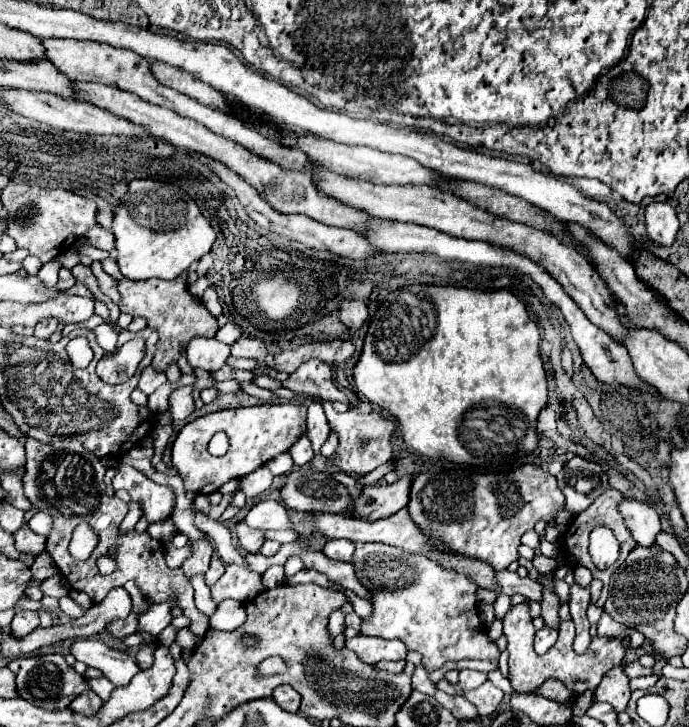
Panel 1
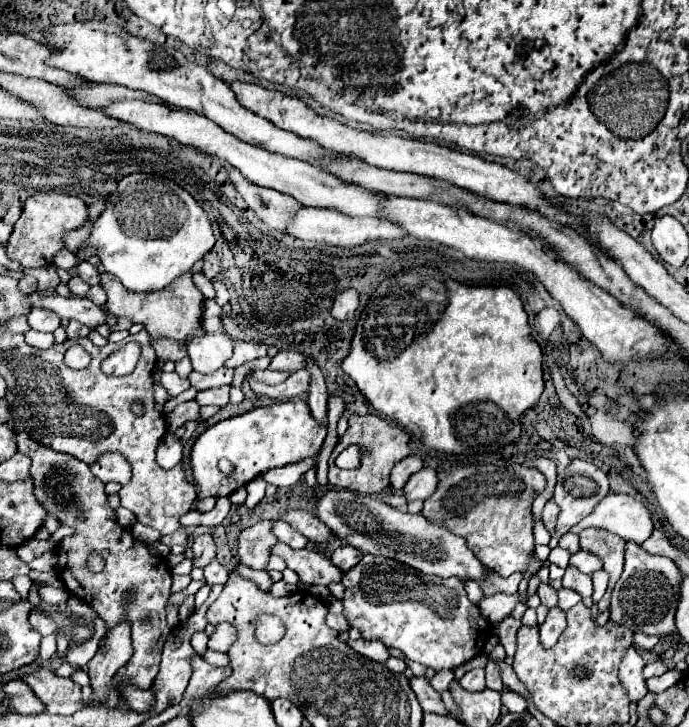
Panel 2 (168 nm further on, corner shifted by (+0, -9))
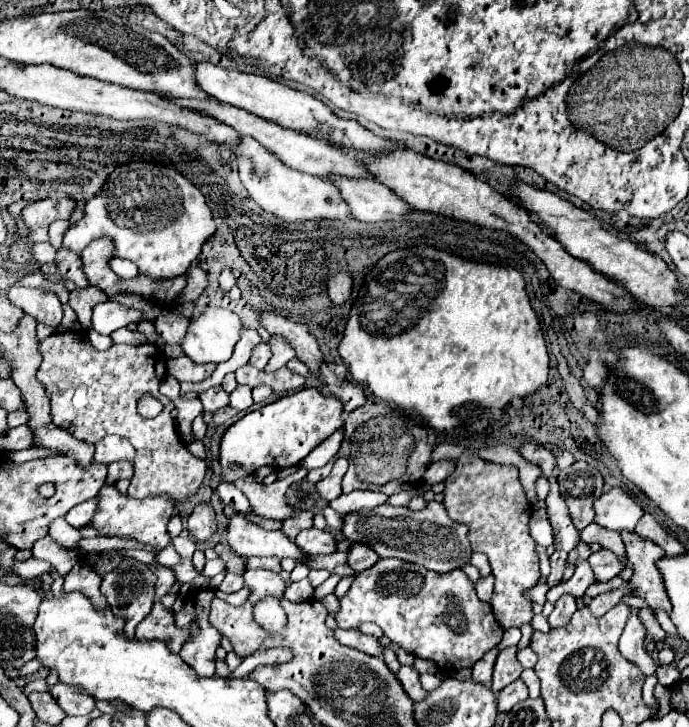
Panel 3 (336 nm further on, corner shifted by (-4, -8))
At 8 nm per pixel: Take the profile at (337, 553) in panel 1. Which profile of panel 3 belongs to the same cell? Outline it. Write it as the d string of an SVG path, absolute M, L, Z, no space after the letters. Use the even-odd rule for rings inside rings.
M353 543L349 547L349 553L347 553L347 565L355 573L359 573L363 569L369 569L377 559L379 559L379 555L371 547L367 547L363 543Z

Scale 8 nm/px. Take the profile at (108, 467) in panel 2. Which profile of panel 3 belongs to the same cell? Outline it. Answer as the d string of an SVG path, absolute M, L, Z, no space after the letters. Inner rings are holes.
M109 435L99 445L95 445L95 463L99 465L109 465L117 461L135 461L135 449L133 445L117 435Z

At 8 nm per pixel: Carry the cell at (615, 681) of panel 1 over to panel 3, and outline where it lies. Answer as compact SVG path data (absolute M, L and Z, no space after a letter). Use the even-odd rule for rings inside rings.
M633 609L629 621L623 629L623 635L619 639L619 651L627 661L637 665L645 677L651 677L651 675L655 675L657 661L651 659L651 655L647 653L643 643L645 643L645 629L637 617L637 609Z

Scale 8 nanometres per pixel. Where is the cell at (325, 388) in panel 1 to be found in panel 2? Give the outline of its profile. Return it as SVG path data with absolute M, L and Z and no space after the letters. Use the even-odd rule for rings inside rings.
M307 370L293 372L285 382L275 384L275 386L269 386L269 384L263 384L255 378L249 378L249 386L251 386L251 390L255 390L259 394L265 394L269 398L275 398L275 400L291 400L291 398L307 392L309 374L307 374Z

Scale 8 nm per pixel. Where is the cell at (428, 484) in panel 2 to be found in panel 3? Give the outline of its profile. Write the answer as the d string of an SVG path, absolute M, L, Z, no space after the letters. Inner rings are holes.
M437 461L437 463L431 463L425 473L423 473L423 485L437 485L437 483L443 483L455 469L455 463L451 461Z

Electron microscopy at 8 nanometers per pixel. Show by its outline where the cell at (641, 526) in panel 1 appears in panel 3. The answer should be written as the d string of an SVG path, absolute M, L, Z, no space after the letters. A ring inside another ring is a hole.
M611 487L595 503L595 523L611 531L635 531L639 519L645 515L639 503L621 487Z

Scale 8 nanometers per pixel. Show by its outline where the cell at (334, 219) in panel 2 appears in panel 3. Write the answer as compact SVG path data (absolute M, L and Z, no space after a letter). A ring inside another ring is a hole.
M241 137L241 147L237 149L239 157L239 175L245 185L249 196L265 211L293 223L305 223L315 219L327 221L339 221L349 223L353 221L351 209L347 209L347 203L343 197L339 197L339 189L335 185L329 185L329 181L323 181L319 177L299 173L283 165L277 157L273 157L259 141L253 137Z

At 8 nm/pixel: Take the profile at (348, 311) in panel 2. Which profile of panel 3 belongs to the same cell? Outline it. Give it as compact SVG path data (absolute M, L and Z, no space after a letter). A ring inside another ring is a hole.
M337 273L335 277L331 277L327 293L329 293L329 299L333 301L335 307L345 305L351 297L351 291L353 291L353 279L349 273Z

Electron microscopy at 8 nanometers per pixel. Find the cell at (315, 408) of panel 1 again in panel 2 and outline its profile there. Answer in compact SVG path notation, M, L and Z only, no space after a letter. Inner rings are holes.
M307 358L305 370L311 374L307 404L309 404L311 414L315 416L315 420L321 422L321 420L327 418L327 398L329 398L329 392L325 388L325 380L323 380L323 372L319 370L319 366L315 364L313 358Z

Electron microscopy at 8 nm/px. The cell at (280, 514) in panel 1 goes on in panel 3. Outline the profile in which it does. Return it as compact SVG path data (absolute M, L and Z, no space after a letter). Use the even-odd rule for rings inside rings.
M311 527L311 529L303 529L295 537L295 545L299 545L299 549L311 555L329 555L335 551L335 537L327 531L319 531Z

